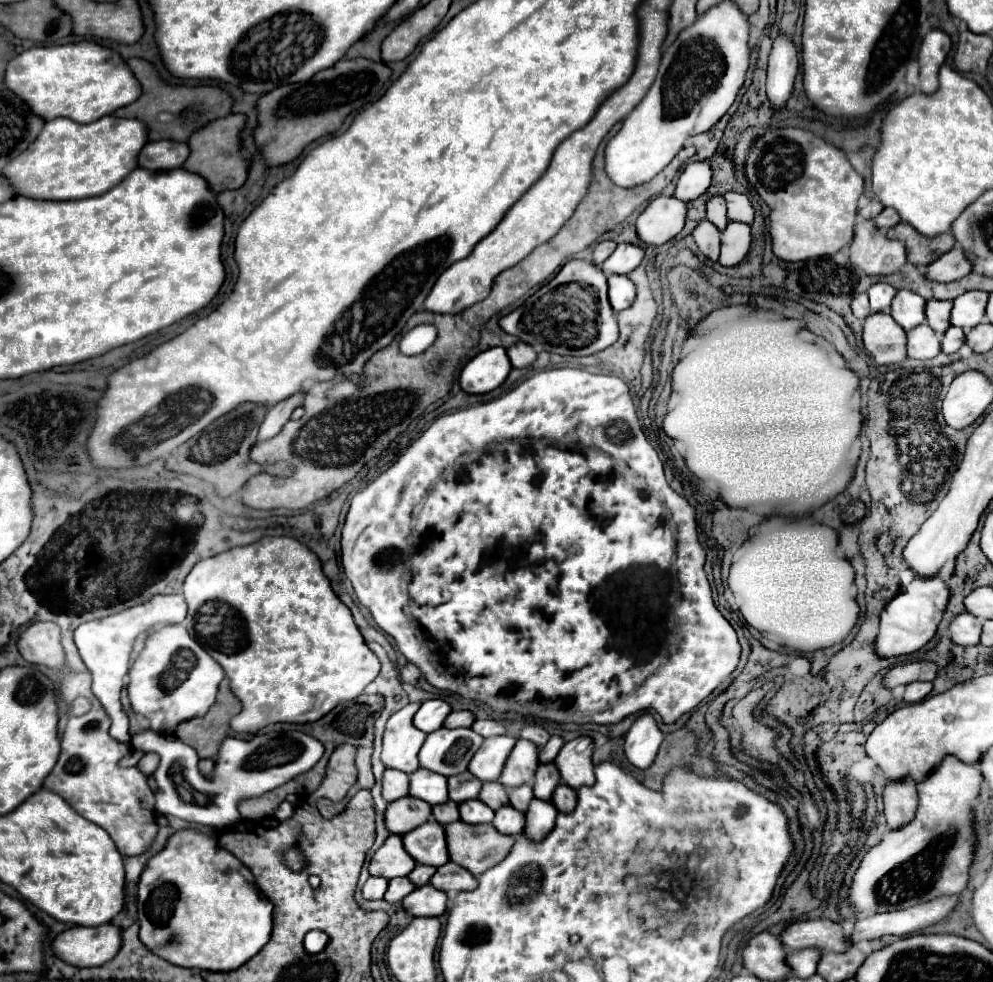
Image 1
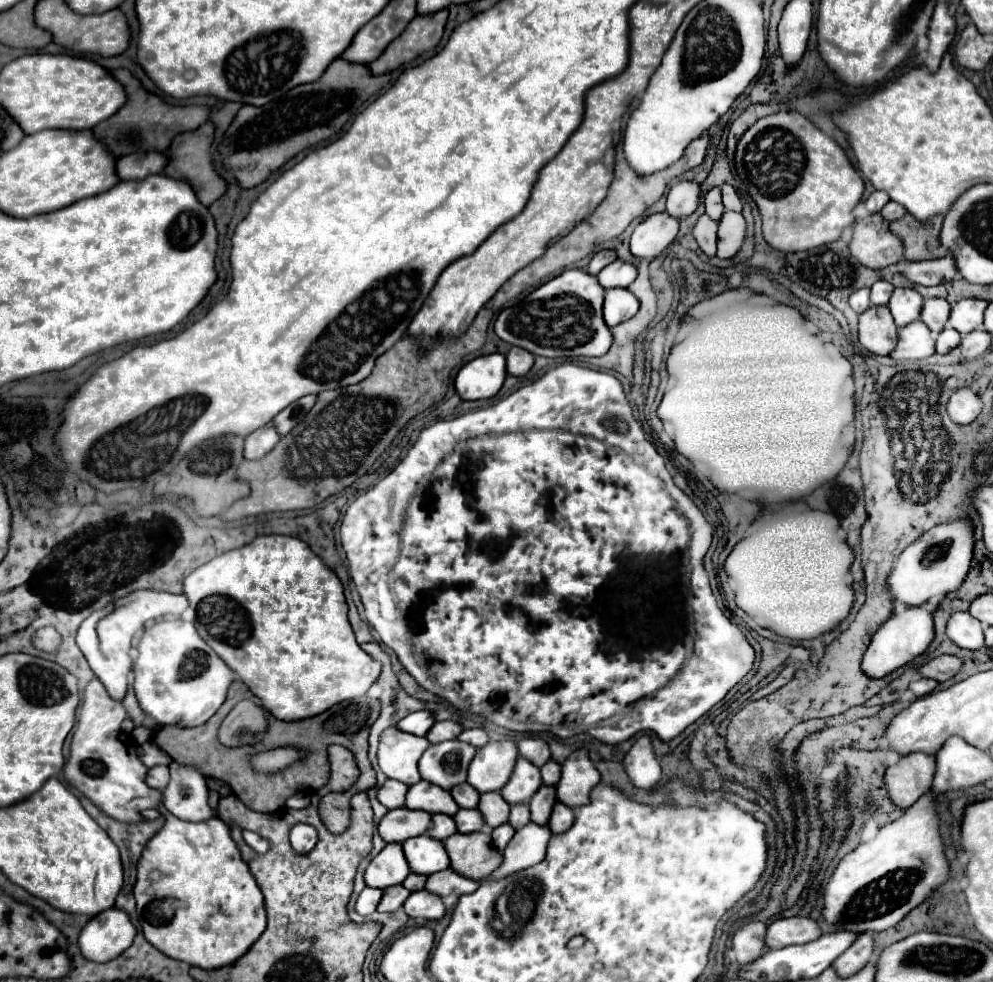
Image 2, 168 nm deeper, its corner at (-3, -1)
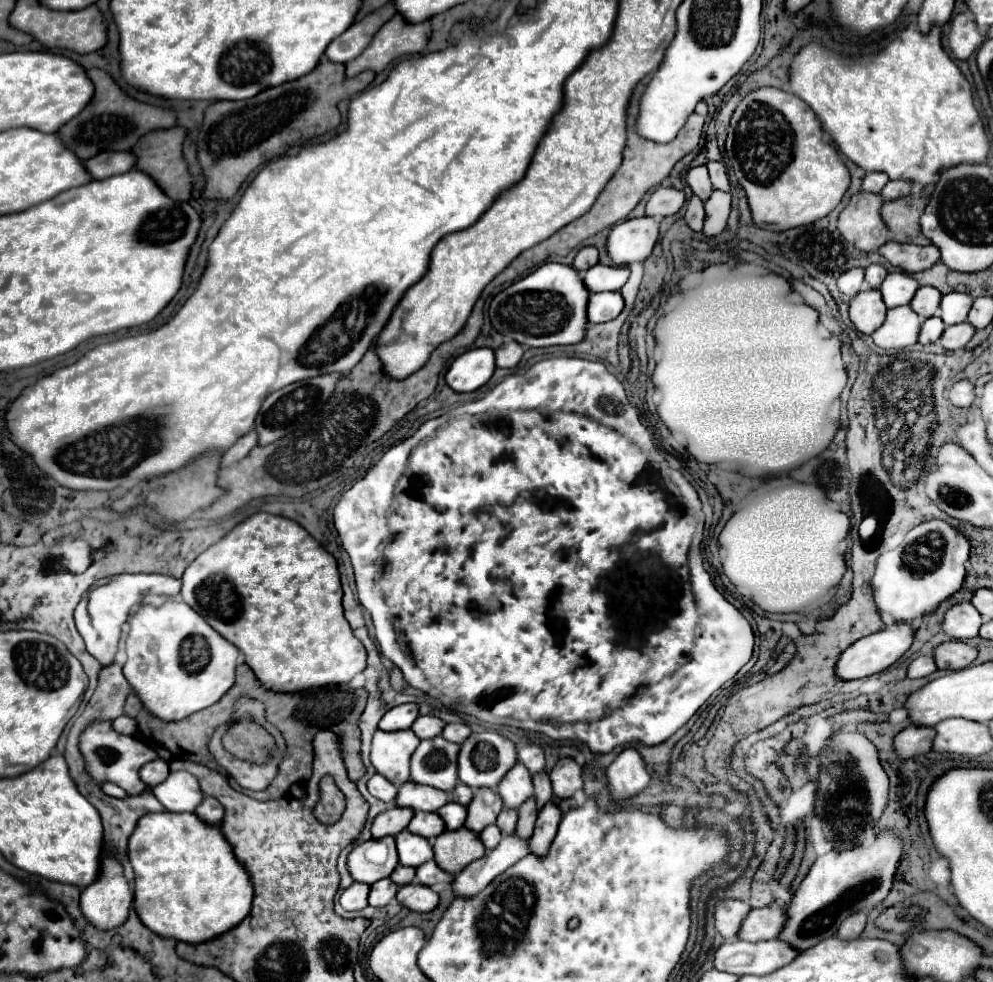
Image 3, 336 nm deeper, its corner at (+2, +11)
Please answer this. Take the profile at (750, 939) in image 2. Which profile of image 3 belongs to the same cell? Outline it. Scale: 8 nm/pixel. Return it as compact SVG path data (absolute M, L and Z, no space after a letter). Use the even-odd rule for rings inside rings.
M723 899L715 905L715 927L725 939L735 939L741 921L751 911L749 903L739 899Z

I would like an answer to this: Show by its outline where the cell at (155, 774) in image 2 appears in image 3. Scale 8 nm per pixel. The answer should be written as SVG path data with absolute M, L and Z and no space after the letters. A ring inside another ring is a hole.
M155 759L155 761L147 763L147 765L139 771L139 775L141 775L141 779L143 779L143 783L145 783L147 787L155 787L155 785L159 785L161 781L165 781L165 777L169 777L169 765L167 765L167 761L163 761L163 759Z

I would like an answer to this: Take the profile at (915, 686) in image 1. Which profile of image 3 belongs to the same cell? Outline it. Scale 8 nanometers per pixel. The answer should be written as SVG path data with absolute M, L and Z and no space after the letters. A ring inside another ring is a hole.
M919 655L917 659L911 661L909 671L907 671L907 677L909 677L909 679L927 677L927 675L931 675L935 669L937 669L937 665L935 665L933 655Z

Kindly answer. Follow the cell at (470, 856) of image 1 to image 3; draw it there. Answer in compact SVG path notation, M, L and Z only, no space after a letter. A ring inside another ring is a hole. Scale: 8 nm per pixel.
M465 827L457 831L443 831L439 837L433 839L433 851L437 865L453 875L463 871L471 861L485 855L485 847L479 835L471 833Z

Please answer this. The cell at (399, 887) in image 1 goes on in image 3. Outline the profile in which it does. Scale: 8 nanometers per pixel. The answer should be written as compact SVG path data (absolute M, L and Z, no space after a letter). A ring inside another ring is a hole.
M381 879L371 885L369 891L369 905L371 907L385 907L397 895L397 885L391 879Z

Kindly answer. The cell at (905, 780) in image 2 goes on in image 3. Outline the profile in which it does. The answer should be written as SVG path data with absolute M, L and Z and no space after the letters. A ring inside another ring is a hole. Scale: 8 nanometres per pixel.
M909 725L895 737L895 751L901 759L925 755L935 739L933 727L921 727L921 725Z

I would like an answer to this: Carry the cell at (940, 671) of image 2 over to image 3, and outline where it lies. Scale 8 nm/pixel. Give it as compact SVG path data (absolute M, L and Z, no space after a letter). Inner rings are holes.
M947 641L935 649L933 657L935 657L935 663L939 669L957 671L957 669L969 667L975 661L977 649L969 647L963 641Z

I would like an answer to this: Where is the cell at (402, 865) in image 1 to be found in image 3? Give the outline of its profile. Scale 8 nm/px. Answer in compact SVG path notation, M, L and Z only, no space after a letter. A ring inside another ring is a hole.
M393 837L359 843L347 857L347 869L353 881L367 885L373 885L383 877L389 877L397 863L399 857Z

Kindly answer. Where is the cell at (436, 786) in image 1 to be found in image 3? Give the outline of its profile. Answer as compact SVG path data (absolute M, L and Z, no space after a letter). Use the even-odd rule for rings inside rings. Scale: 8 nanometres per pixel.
M413 781L401 785L395 799L397 807L409 807L413 811L427 811L427 813L441 809L445 803L447 803L447 795L443 791Z

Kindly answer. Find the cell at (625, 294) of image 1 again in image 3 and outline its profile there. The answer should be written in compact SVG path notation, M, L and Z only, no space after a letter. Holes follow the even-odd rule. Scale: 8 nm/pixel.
M595 293L589 295L587 303L587 321L605 323L615 319L623 309L623 297L619 293Z

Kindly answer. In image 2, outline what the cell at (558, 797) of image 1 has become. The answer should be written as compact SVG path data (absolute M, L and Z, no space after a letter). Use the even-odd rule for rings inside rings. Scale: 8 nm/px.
M556 801L554 811L552 811L552 817L550 817L550 821L548 821L550 831L552 831L552 833L564 833L566 829L570 829L572 821L574 821L574 811L572 811L568 805Z

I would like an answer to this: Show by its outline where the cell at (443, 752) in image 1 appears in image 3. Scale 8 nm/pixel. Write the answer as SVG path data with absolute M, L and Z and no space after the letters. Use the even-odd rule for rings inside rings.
M441 735L421 741L411 757L411 779L451 793L459 783L457 777L459 745L445 741Z

